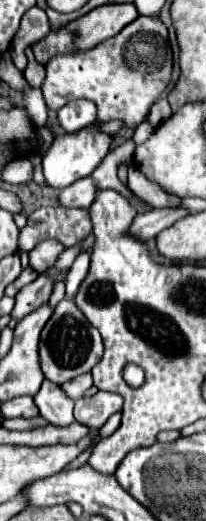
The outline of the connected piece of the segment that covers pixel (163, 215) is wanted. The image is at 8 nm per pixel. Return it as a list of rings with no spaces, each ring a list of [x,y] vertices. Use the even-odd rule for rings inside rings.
[[[180,207],[150,209],[146,213],[136,215],[136,219],[132,221],[132,229],[128,229],[128,233],[132,233],[140,241],[148,241],[148,239],[156,237],[162,229],[172,225],[174,221],[182,219],[184,215],[188,215],[188,211],[184,211]]]

